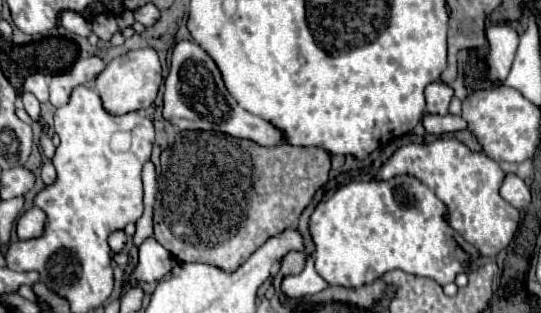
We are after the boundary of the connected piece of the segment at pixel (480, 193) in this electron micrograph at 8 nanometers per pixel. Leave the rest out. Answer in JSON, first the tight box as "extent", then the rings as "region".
{"extent":[377,138,519,258],"region":[[[443,138],[431,144],[407,144],[401,146],[377,172],[381,180],[391,180],[399,174],[411,174],[431,188],[447,206],[449,226],[473,244],[483,258],[497,256],[513,240],[519,228],[519,210],[501,198],[499,188],[505,180],[505,172],[489,156],[469,150],[457,138]]]}

